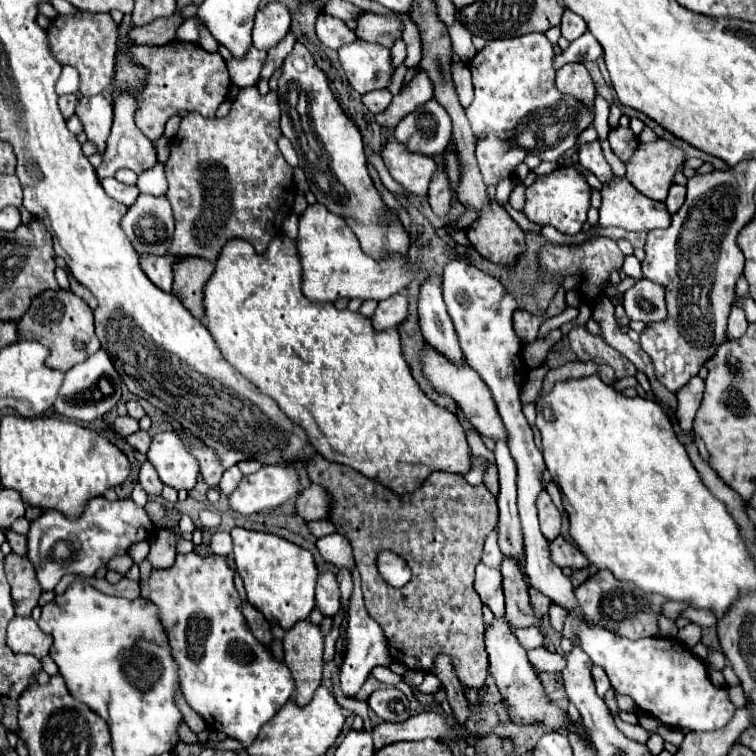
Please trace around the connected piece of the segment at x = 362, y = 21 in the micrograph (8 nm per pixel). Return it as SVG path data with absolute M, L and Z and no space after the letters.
M365 13L363 17L357 19L357 29L355 33L369 43L379 43L383 47L393 47L393 41L401 37L403 23L393 17L383 17L375 13Z

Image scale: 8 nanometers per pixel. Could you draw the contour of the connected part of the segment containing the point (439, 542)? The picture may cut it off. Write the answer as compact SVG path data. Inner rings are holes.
M321 455L309 457L307 471L313 483L323 485L333 495L331 521L337 525L337 531L345 535L353 547L355 563L363 579L365 607L369 615L383 627L385 637L389 639L389 651L393 661L405 663L411 669L431 669L435 655L447 653L453 659L455 673L465 687L481 687L487 677L487 651L483 643L485 623L481 613L479 595L473 589L475 567L481 563L483 541L497 525L497 499L485 489L485 485L469 485L463 475L435 471L431 473L421 487L411 493L397 495L389 487L361 475L351 467L343 467L323 459ZM381 551L391 551L399 555L411 569L411 581L395 589L391 587L377 569L377 555Z

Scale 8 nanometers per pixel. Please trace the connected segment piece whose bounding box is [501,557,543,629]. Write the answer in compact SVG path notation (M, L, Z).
M503 557L501 563L503 573L503 591L507 603L507 621L513 627L543 627L543 617L535 617L535 609L531 609L529 597L529 581L523 573L521 565L513 557Z

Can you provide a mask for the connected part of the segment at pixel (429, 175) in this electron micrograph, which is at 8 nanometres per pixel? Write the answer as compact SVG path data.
M389 137L381 151L381 157L391 173L391 177L401 183L413 195L427 195L429 183L437 171L437 163L431 157L409 153L401 143Z

